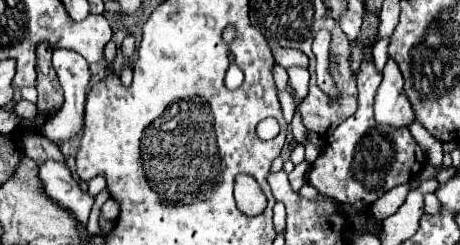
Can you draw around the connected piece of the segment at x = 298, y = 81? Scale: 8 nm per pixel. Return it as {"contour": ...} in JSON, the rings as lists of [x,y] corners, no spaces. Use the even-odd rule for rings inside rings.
{"contour":[[[292,66],[292,68],[286,68],[286,72],[290,78],[290,86],[294,90],[294,96],[302,100],[308,94],[308,70]]]}

